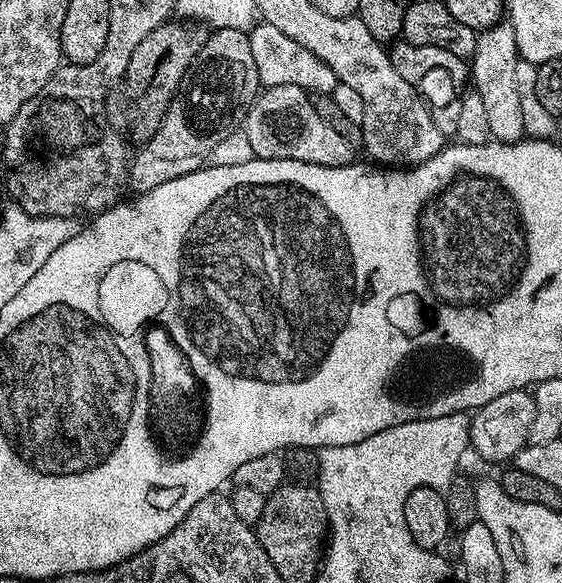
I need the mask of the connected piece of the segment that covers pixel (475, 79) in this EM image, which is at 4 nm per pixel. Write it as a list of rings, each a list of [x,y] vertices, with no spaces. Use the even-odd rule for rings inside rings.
[[[502,20],[497,25],[480,31],[471,59],[472,89],[483,100],[487,112],[489,137],[495,142],[520,142],[527,131],[523,122],[522,105],[518,93],[515,64],[519,59],[513,25]]]

